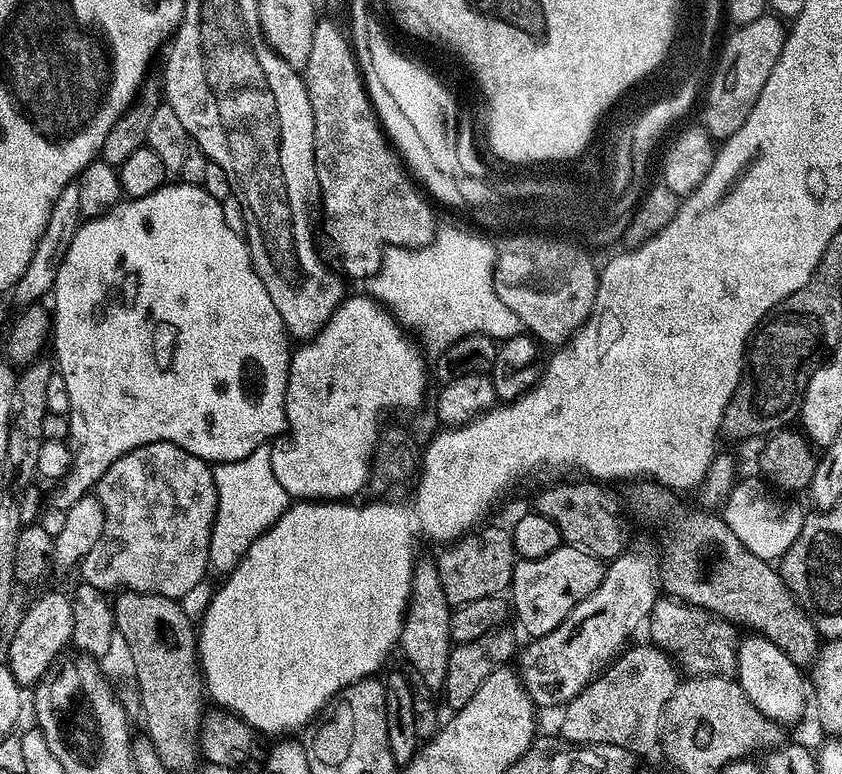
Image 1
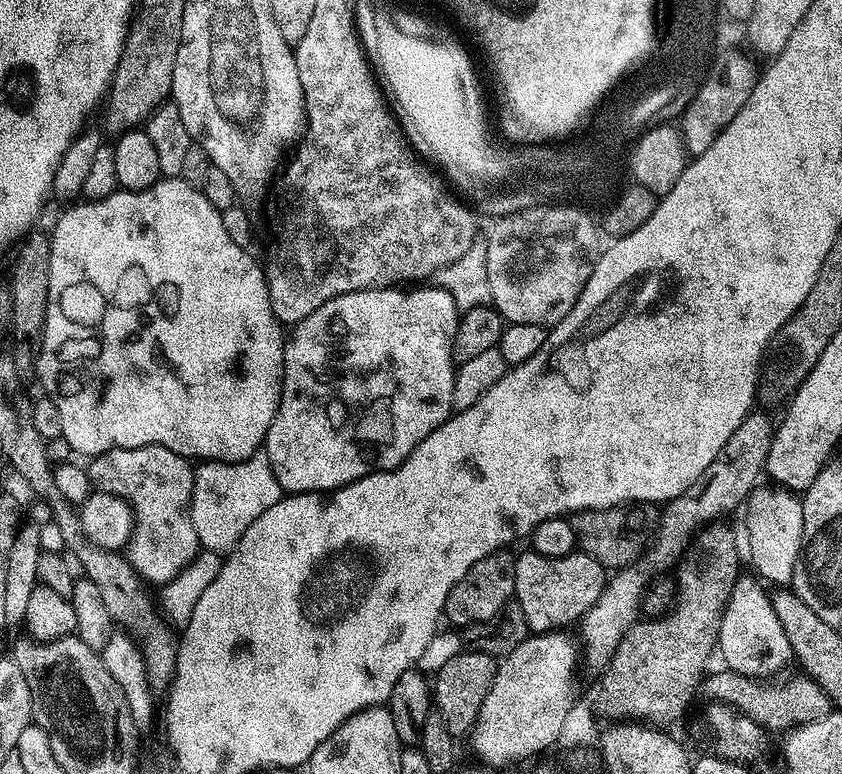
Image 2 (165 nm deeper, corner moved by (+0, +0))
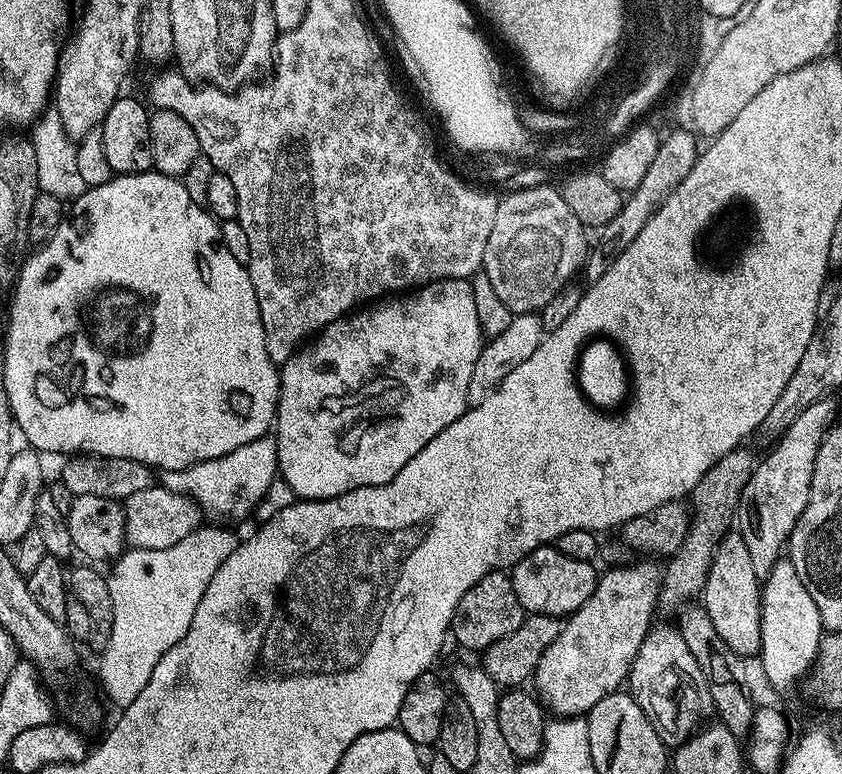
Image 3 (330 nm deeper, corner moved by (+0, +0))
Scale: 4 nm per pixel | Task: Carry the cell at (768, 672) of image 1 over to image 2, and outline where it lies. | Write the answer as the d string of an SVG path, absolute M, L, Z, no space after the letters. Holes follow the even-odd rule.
M741 575L736 581L734 590L728 595L728 605L724 608L724 617L720 627L718 656L725 660L727 671L737 672L743 676L772 678L781 671L787 660L793 659L792 647L774 614L772 596L755 575Z

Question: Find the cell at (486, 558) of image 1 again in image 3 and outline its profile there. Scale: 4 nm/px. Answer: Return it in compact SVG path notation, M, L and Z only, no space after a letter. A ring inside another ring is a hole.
M507 571L491 572L486 574L458 602L454 610L452 627L450 629L451 639L456 639L464 648L473 648L476 654L483 653L498 638L506 638L506 634L514 634L518 626L524 621L526 613L524 607L518 602L518 594L514 594L512 577Z

